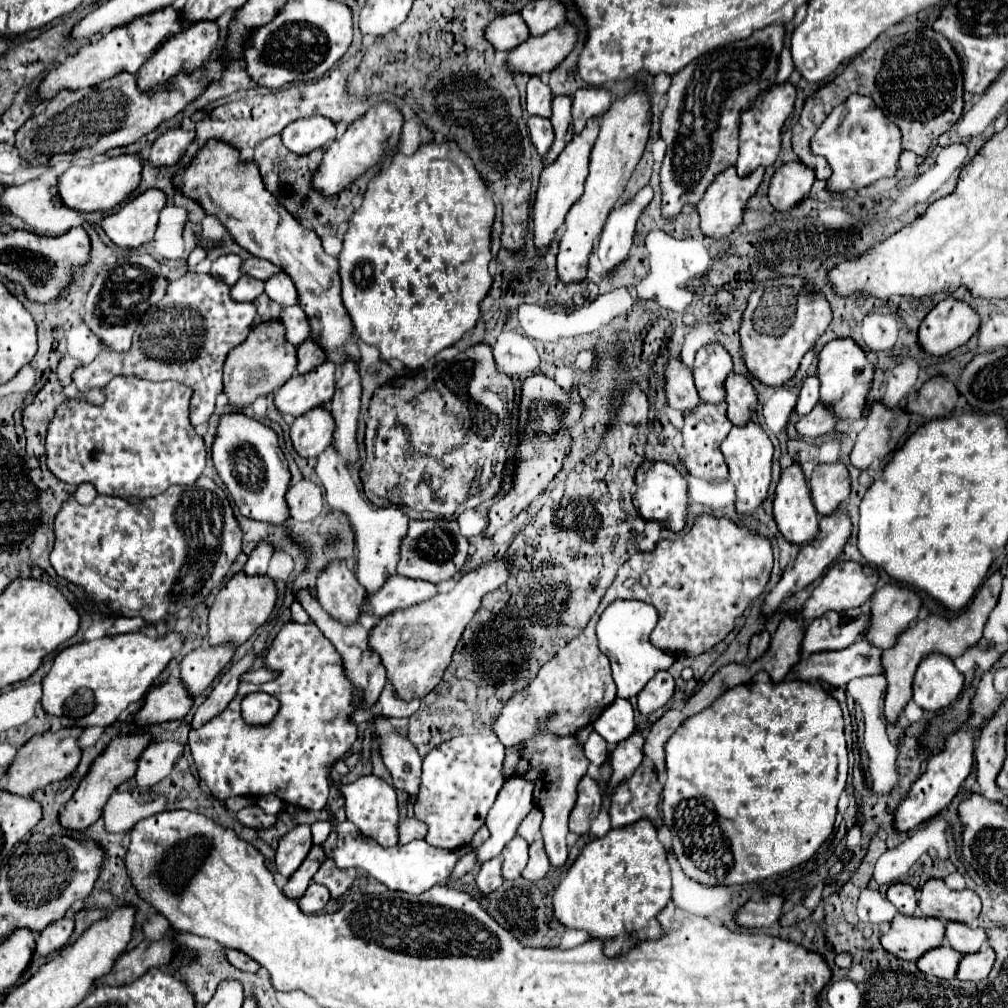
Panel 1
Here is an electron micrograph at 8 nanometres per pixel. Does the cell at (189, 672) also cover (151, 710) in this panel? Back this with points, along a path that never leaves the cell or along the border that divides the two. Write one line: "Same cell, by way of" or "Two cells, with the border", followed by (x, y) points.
Two cells, with the border (178, 674), (190, 697), (195, 698)

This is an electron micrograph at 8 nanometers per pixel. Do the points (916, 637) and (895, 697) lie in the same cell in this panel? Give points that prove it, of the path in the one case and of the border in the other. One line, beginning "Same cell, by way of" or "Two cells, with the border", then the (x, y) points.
Same cell, by way of (898, 671), (901, 695)

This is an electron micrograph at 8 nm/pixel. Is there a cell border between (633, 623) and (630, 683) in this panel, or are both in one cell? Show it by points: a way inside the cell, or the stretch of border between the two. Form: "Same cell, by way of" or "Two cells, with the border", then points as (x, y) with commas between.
Same cell, by way of (628, 652)

